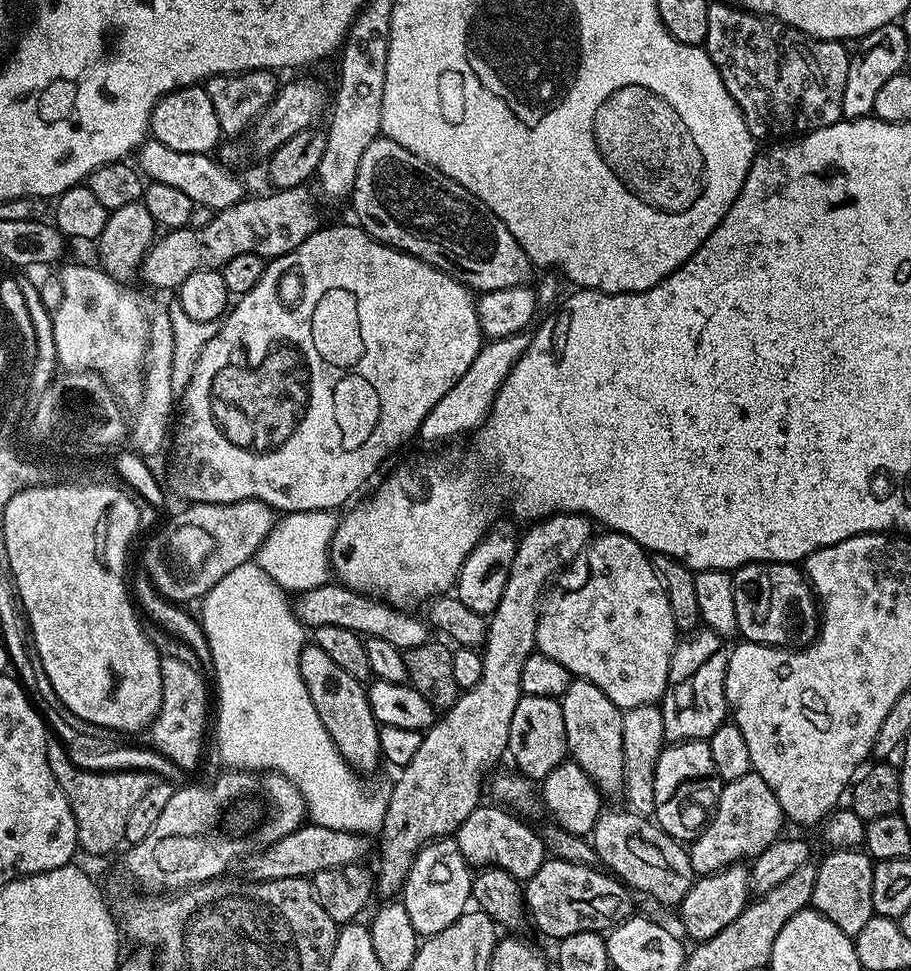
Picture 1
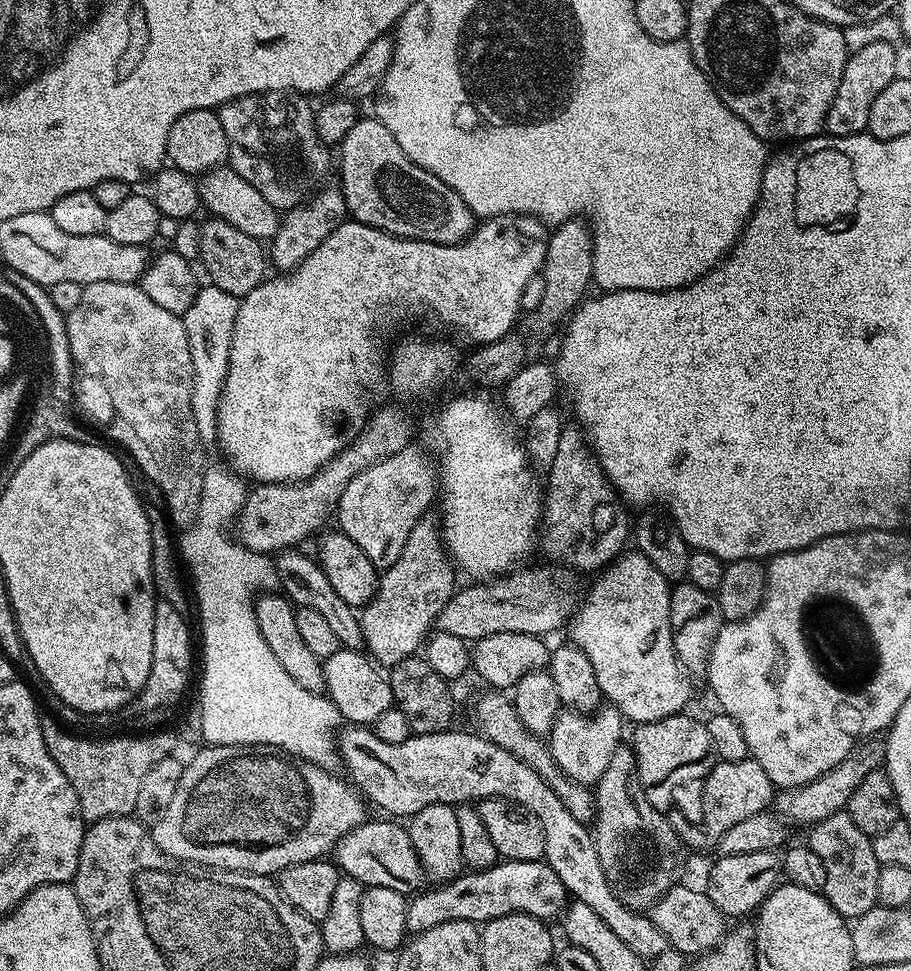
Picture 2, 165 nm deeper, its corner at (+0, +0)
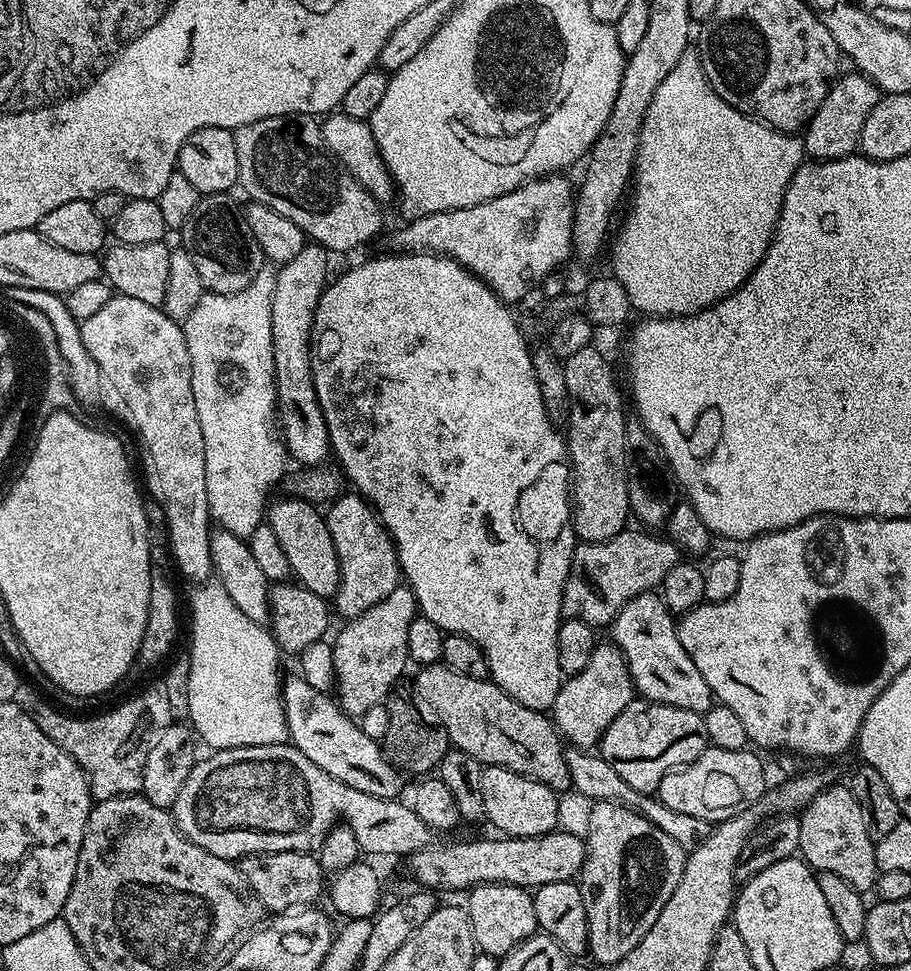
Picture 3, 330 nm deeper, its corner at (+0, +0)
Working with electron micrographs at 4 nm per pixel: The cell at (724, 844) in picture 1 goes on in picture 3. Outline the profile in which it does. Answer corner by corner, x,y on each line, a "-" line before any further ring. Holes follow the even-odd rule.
709,746
694,762
665,774
658,789
658,799
670,810
690,814
690,818
713,822
734,818
734,814
753,808
766,791
764,764
755,754
752,750
722,750

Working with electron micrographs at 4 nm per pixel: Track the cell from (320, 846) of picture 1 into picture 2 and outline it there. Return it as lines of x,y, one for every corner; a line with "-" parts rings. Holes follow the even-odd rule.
380,818
384,820
365,819
364,823
350,830
350,834
343,836
336,843
334,849
334,863
341,873
350,878
354,878
359,884
373,888
374,886
387,886
389,890
398,890
405,894
416,894
421,891
425,883
424,867
420,865
418,854
408,837
407,827
403,823
392,818

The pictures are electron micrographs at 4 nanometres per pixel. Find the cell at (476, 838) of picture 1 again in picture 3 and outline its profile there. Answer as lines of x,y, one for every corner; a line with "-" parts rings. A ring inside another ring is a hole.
485,767
482,774
482,799
486,802
484,815
487,823
492,823
500,831
497,833
505,837
530,838
557,831
561,797
550,790
550,786
534,782
522,774
514,774
514,770

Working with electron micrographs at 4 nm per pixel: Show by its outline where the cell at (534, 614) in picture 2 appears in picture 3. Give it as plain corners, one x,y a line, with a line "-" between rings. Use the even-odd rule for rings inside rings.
625,530
617,534
614,538
603,540
602,542
580,542
577,543
572,555
572,569
566,578
564,587
564,611
563,615
570,620
581,620
591,624
593,628
600,630
602,626
611,625
616,615
638,594
659,589
664,583
666,574
674,570
674,566
681,563
682,553
671,540
661,538
648,530
631,532

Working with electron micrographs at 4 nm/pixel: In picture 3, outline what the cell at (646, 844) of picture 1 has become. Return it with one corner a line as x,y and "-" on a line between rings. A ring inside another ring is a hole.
443,662
425,664
417,672
420,673
416,676
415,695
417,697
420,695
432,707
439,727
446,730
449,741
455,747
473,756
481,766
514,770
514,774
522,774
534,782
542,782
550,786
550,790
554,790
557,794
564,794
564,791
572,788
570,770
566,766
564,757
565,741
544,712
534,710
530,706
522,706
522,702
503,692
492,683
491,679
479,680
470,678
466,674
458,674
458,670
447,668

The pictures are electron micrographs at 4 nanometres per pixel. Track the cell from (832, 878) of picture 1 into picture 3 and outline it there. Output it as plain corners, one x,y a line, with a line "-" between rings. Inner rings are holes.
836,782
829,783
799,813
800,851
805,864
817,873
838,874
838,878
850,882
862,894
875,889
878,869
874,850
876,841
866,834
866,821
862,819
862,806
854,798
851,787
844,788

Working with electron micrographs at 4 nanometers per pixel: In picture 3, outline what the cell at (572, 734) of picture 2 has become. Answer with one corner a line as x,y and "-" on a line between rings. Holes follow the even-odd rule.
600,642
594,654
590,654
586,667
571,673
561,683
558,698
554,698
550,709
550,719
571,747
592,750
599,745
606,726
610,726
610,722
614,722
637,696
628,662
620,649
611,642

